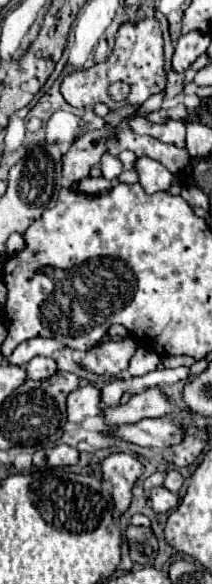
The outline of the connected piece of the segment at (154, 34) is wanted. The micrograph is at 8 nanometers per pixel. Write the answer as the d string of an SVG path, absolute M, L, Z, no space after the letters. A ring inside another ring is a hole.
M142 18L136 22L122 22L114 34L114 48L112 54L92 68L86 70L74 70L64 76L60 94L64 100L74 108L86 108L94 106L96 102L104 102L110 110L120 110L126 104L130 106L142 106L152 94L158 94L166 88L166 70L164 70L164 38L160 30L160 22L156 18ZM112 82L126 82L130 86L130 94L124 102L114 102L108 96L108 86Z

